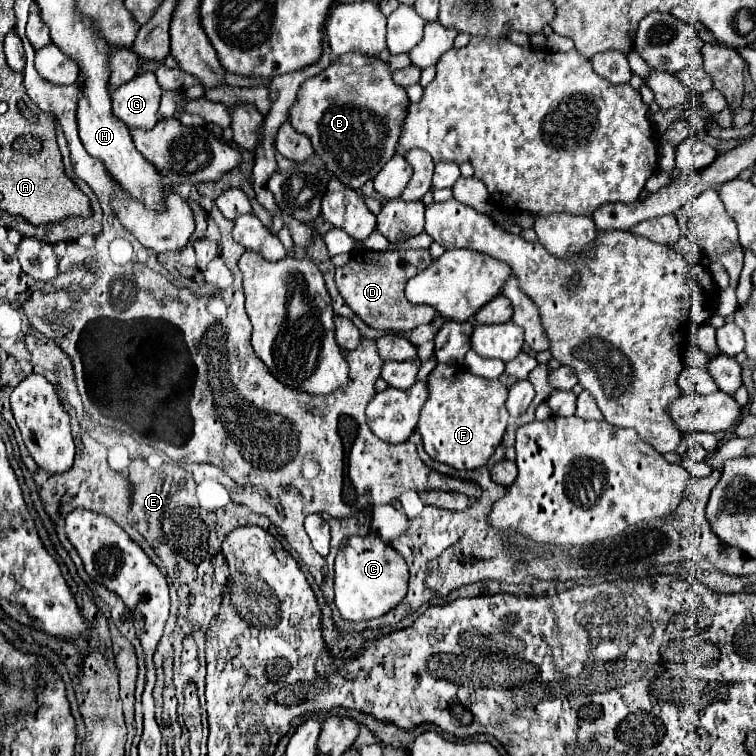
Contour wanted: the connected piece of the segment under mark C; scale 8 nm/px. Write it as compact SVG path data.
M378 534L350 536L338 550L336 556L336 606L346 620L368 620L390 612L404 596L408 588L408 566L402 554L390 544L380 540Z

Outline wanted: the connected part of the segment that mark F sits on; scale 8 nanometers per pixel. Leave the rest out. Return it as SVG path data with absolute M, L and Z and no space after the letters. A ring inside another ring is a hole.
M438 364L428 376L430 398L420 410L418 432L424 450L432 460L444 462L456 470L474 470L488 462L508 426L506 394L508 388L500 380L482 380L466 372L464 366Z

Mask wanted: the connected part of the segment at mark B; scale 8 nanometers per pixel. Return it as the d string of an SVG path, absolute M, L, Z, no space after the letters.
M350 52L350 56L340 56L338 62L332 62L322 74L302 84L302 92L298 92L298 104L290 108L290 124L294 124L298 132L304 132L312 140L314 152L326 162L326 168L332 170L342 184L360 190L362 184L372 180L378 170L396 154L396 144L408 106L410 100L406 88L394 82L388 62L368 60L368 56Z

